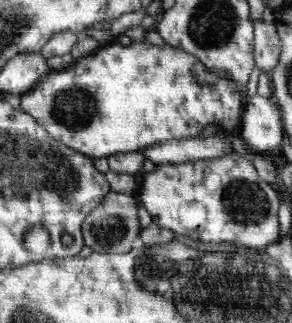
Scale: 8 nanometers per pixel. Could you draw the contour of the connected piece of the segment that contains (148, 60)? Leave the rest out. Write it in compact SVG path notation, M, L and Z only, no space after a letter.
M146 41L121 46L115 42L102 45L86 57L75 59L68 67L52 70L26 94L20 96L20 110L45 126L52 138L90 158L114 157L118 153L141 152L162 141L196 136L208 122L220 122L226 130L240 126L242 94L238 84L225 72L204 66L196 56L170 45L154 46Z

